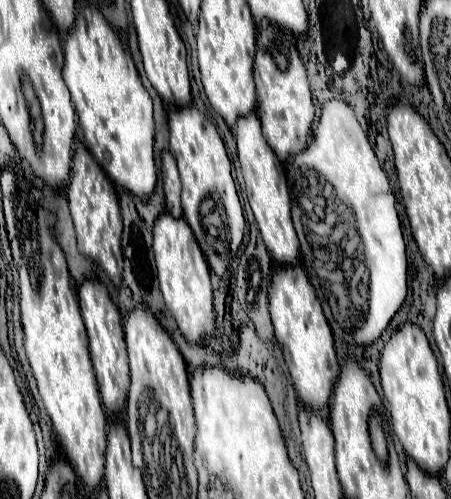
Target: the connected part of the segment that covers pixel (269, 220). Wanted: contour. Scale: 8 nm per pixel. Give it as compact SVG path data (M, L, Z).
M248 113L238 119L236 123L236 145L238 145L238 159L242 165L242 175L246 183L246 195L248 203L254 211L256 223L260 227L262 239L268 245L268 251L272 253L272 259L280 265L292 263L298 257L298 237L292 225L290 217L290 193L284 177L284 167L276 153L272 153L270 145L264 141L262 125L256 113Z

